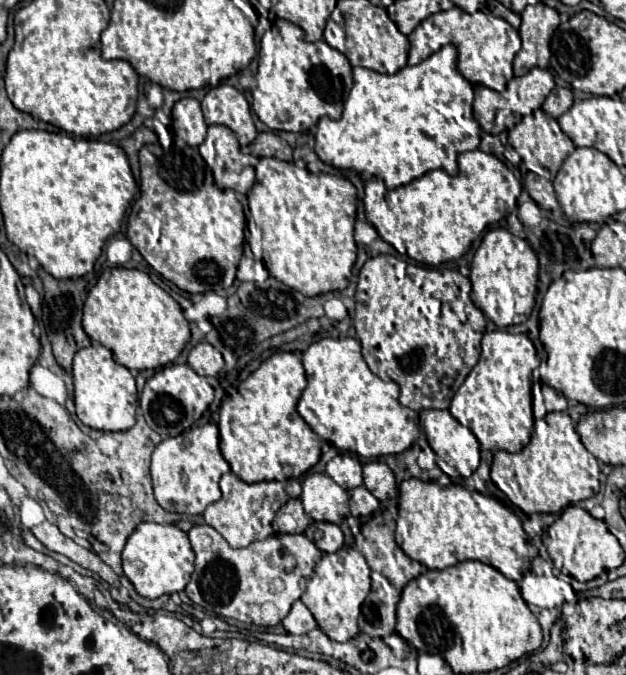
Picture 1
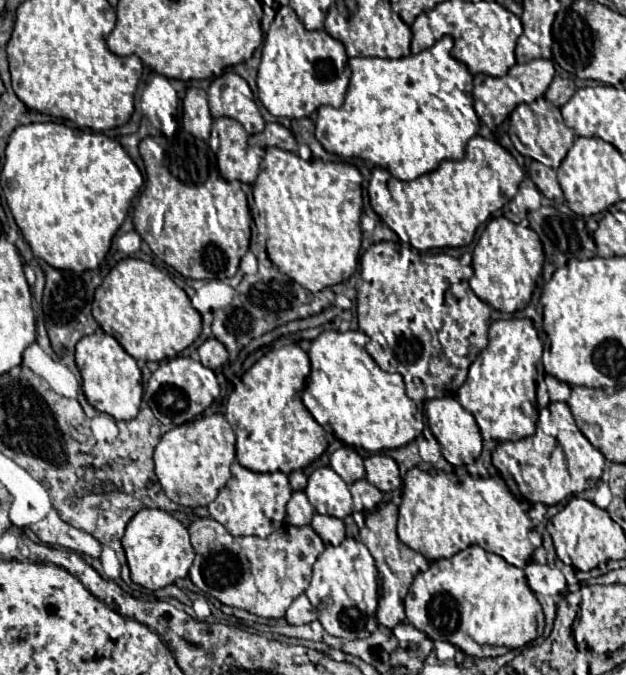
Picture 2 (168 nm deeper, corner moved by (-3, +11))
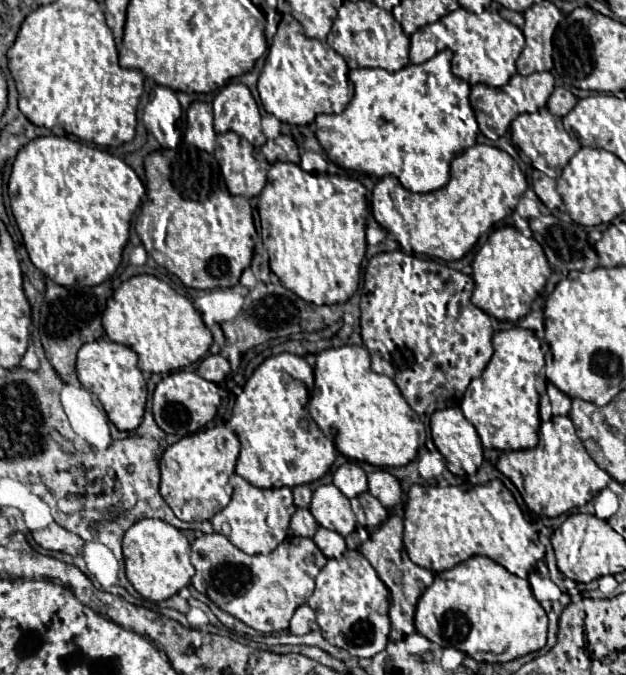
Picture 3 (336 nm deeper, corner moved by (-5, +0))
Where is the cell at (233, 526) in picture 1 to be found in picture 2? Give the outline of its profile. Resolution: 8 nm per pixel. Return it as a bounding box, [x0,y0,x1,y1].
[207,462,293,538]

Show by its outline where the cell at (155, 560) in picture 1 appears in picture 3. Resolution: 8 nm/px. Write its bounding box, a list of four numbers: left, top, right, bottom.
[123,519,195,601]

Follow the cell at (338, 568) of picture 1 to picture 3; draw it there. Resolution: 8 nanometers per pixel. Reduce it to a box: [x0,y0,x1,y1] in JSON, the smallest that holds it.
[307,551,389,657]

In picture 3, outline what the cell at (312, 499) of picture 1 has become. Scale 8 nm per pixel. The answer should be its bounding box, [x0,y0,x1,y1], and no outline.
[309,483,357,537]

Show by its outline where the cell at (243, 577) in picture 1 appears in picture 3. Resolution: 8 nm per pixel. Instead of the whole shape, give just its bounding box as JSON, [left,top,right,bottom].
[191,533,327,633]

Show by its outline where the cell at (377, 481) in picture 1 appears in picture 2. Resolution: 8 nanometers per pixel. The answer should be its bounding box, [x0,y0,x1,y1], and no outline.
[365,454,402,492]

